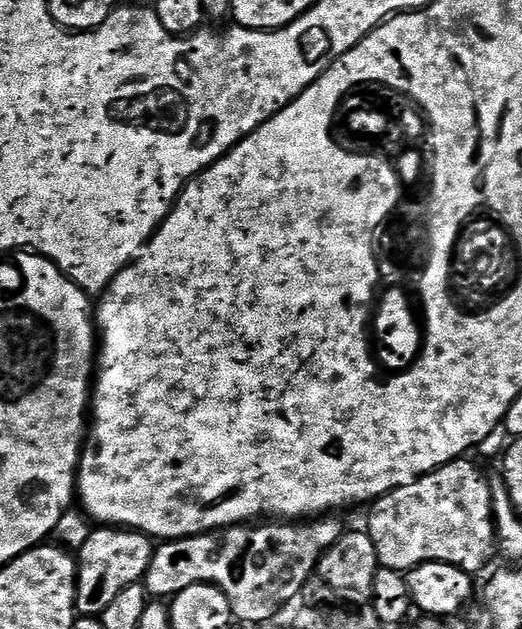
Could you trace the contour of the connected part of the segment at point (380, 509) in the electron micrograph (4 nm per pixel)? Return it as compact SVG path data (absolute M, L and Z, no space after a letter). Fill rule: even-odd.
M468 459L441 465L414 483L377 497L371 509L366 531L374 539L374 551L385 569L407 571L427 561L441 561L476 575L497 552L490 481Z

